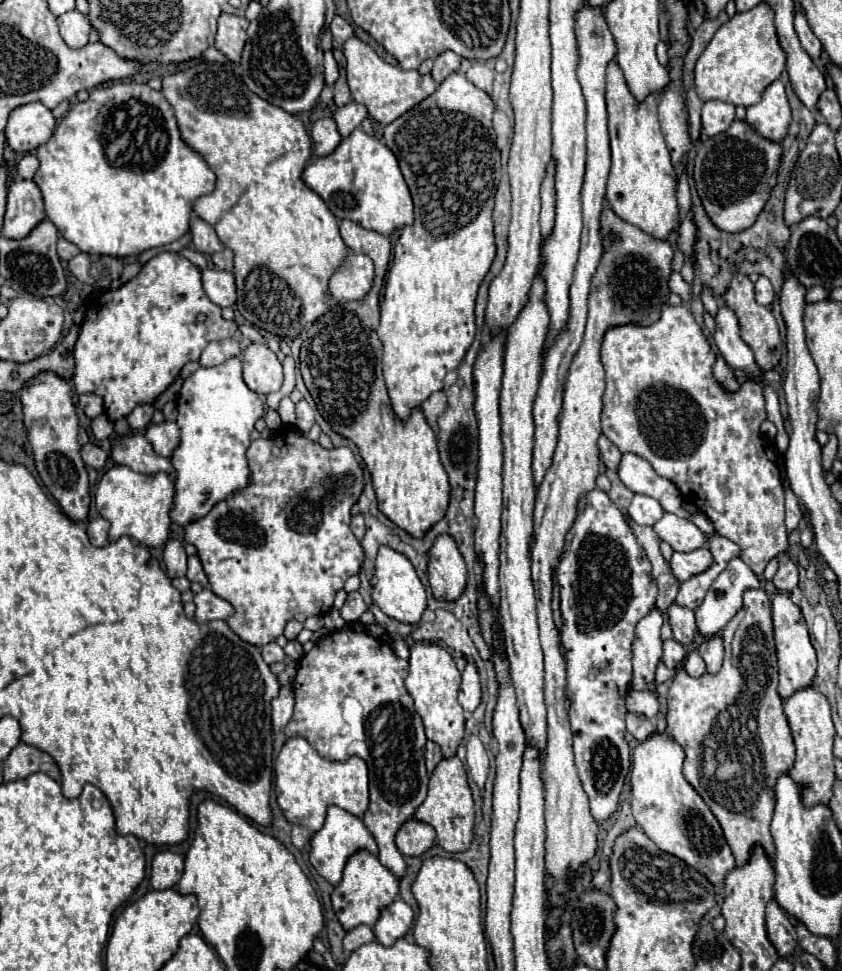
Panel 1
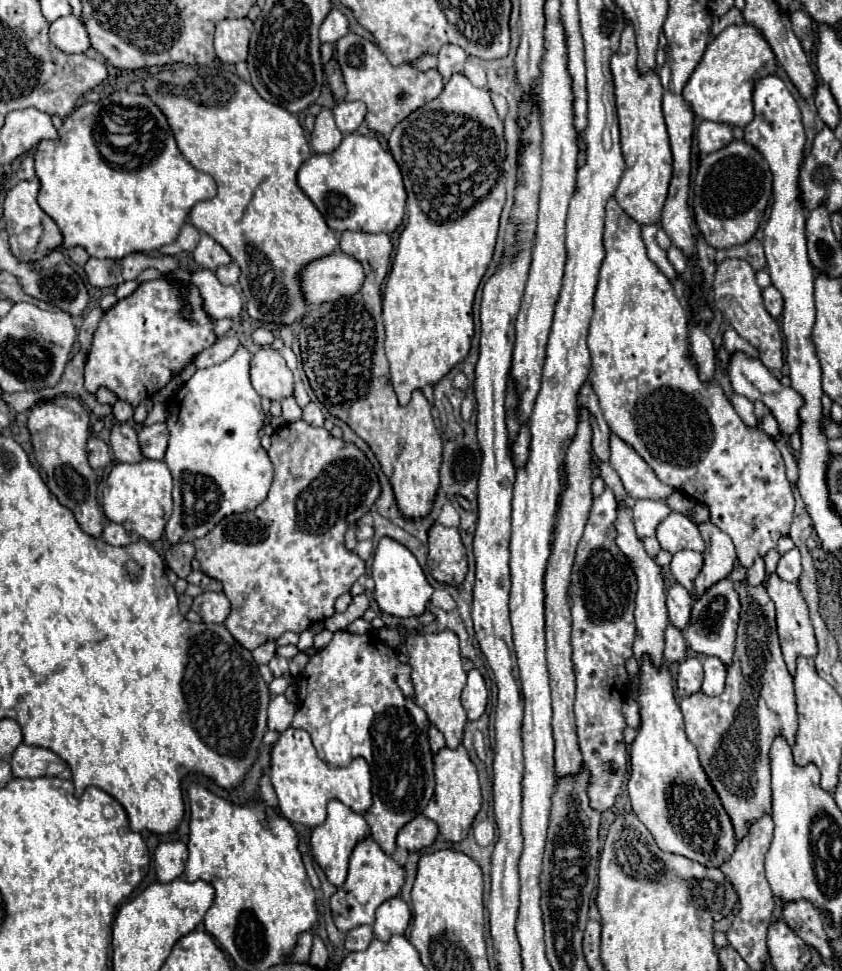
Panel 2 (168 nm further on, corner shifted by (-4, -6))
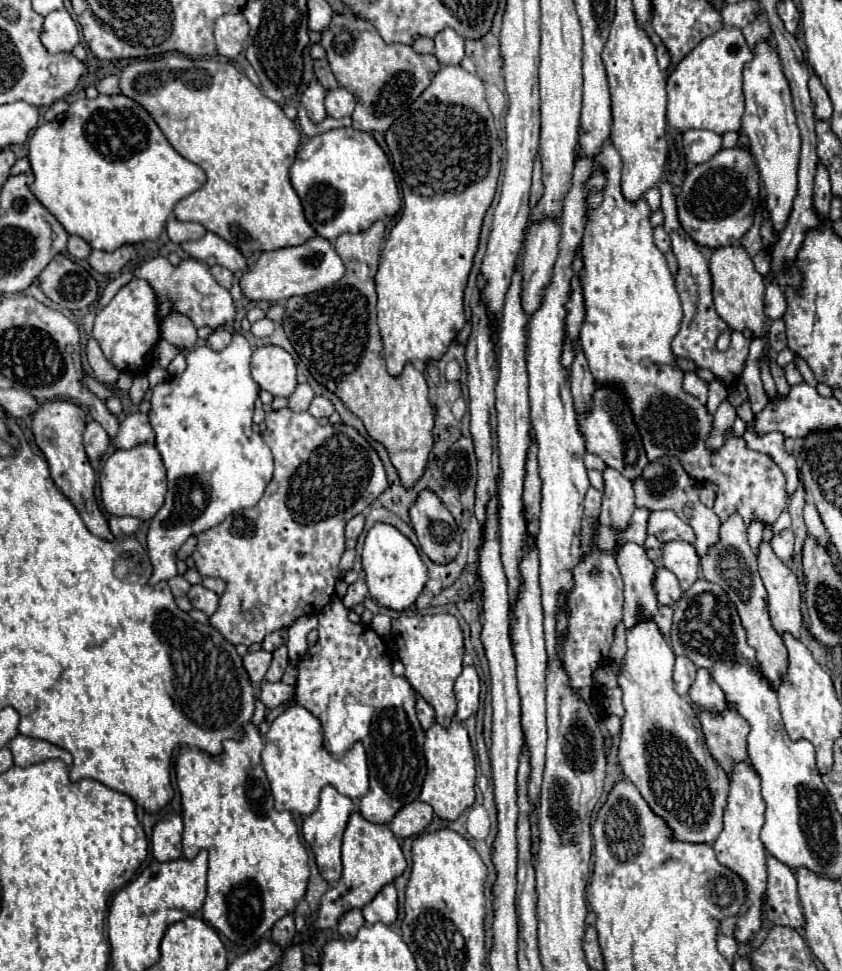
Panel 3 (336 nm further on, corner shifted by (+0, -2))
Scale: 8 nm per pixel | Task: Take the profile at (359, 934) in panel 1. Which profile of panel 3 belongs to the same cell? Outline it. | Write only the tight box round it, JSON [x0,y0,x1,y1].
[339,910,365,940]

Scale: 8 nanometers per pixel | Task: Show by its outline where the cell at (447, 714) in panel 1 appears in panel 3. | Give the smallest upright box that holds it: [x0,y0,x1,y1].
[393,614,463,728]

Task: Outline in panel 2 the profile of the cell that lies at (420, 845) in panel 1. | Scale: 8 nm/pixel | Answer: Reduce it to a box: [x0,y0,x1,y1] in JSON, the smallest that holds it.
[397,814,437,850]

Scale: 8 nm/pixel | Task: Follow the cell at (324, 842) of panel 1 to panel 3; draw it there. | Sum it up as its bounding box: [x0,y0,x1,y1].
[303,786,355,882]

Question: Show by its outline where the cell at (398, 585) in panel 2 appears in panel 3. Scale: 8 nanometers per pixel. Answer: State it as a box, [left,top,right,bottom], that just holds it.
[363,524,429,612]

